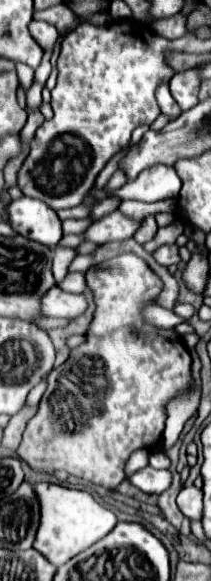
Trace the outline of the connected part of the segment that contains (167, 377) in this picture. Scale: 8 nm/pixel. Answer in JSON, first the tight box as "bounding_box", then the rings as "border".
{"bounding_box":[18,253,192,489],"border":[[[122,253],[86,271],[86,283],[94,293],[96,311],[86,331],[86,341],[72,349],[70,359],[54,369],[48,377],[48,389],[40,401],[38,413],[28,421],[24,439],[18,447],[18,457],[34,471],[54,475],[54,471],[68,471],[106,489],[116,489],[124,479],[124,465],[132,451],[146,447],[160,449],[160,439],[166,423],[166,405],[190,389],[192,357],[182,337],[172,329],[158,329],[142,321],[140,309],[144,301],[156,299],[162,281],[152,273],[144,259],[134,253]]]}

